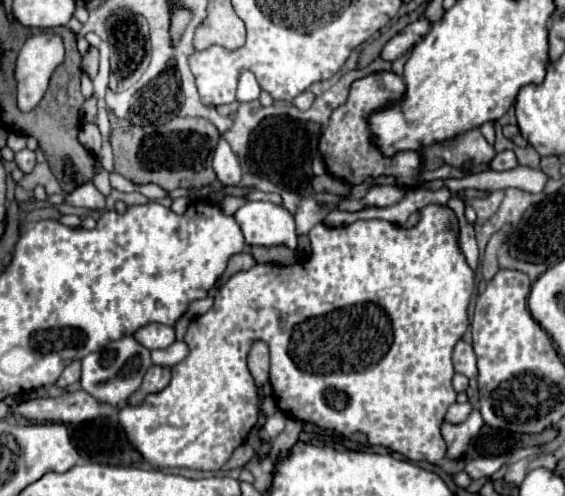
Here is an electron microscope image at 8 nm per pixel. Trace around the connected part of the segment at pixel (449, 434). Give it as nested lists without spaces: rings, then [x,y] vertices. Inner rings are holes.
[[[475,409],[463,423],[449,423],[445,421],[441,425],[441,435],[447,443],[447,459],[461,459],[469,447],[469,441],[477,435],[481,429],[483,419],[479,409]]]

